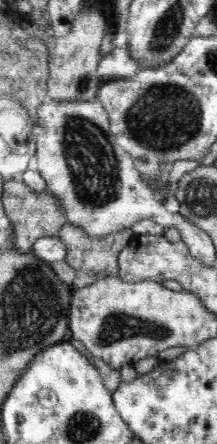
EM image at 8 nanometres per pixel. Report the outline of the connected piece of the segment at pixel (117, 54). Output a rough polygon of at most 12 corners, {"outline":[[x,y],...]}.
{"outline":[[124,20],[115,25],[114,48],[98,62],[104,81],[141,68],[130,55]]}

